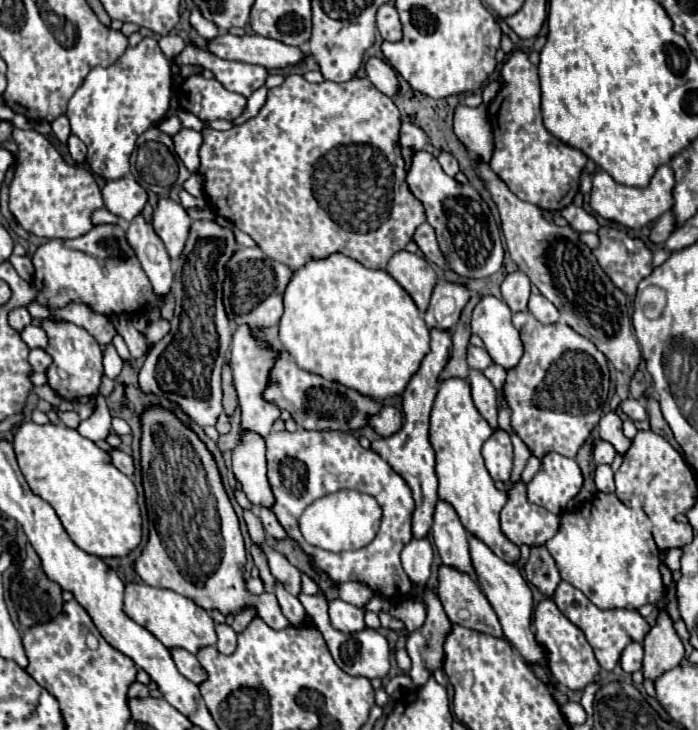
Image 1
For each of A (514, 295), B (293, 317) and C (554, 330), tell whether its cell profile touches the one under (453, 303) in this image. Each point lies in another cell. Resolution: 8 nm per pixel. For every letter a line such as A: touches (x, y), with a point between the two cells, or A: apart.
A: apart
B: touches (424, 323)
C: apart

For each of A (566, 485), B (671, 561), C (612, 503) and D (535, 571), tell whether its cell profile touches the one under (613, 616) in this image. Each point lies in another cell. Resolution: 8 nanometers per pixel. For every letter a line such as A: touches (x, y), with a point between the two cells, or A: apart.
A: apart
B: apart
C: touches (593, 602)
D: touches (556, 587)

